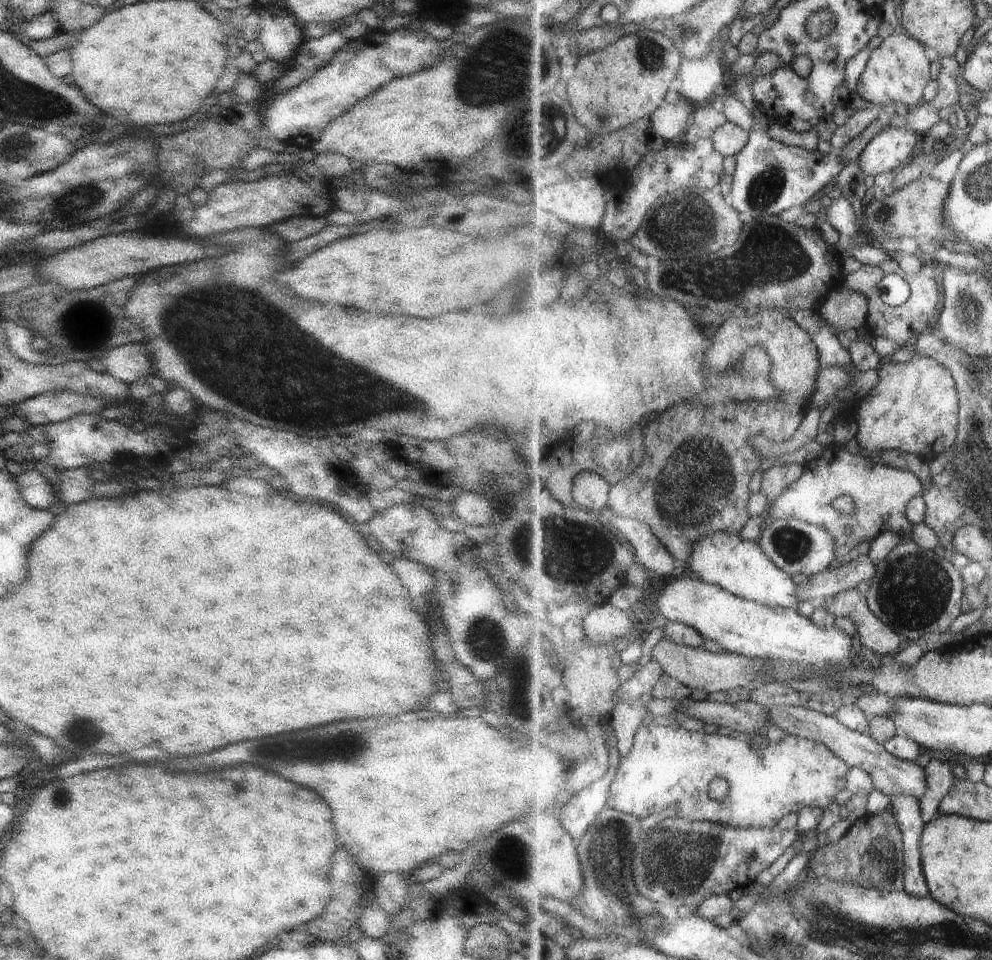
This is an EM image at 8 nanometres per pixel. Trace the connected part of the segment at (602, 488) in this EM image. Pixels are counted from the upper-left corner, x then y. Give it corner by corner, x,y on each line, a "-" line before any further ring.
583,472
573,482
575,504
585,506
587,510
601,512
603,508
609,507
607,506
609,490
611,490
609,482
594,472

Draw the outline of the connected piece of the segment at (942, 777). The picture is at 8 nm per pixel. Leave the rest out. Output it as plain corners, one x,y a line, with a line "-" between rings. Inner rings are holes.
932,760
926,766
928,776
928,789
925,796
920,800
923,818
928,823
938,815
940,802
949,794
954,787
956,774
952,762

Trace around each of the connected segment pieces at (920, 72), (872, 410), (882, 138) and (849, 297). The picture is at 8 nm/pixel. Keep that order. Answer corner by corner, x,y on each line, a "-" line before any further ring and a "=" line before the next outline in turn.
893,33
871,52
865,70
862,72
855,91
865,101
885,106
901,103
915,107
924,98
925,87
931,80
931,61
927,47
907,33
=
913,351
909,362
889,361
878,369
878,383
858,408
855,436
865,453
875,456
884,450
902,450
921,454
941,436
958,434
961,403
952,372
938,360
=
890,125
869,143
858,161
866,176
876,177
905,166
916,155
915,146
919,146
919,141
913,131
=
840,285
827,294
818,314
821,324
833,334
849,334
865,328
868,312
868,297
864,293

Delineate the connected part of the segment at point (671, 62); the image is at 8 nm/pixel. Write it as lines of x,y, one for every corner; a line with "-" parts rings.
643,28
623,35
605,50
587,54
579,60
567,88
577,120
597,134
607,134
645,118
663,104
671,82
678,77
682,59
680,49
668,36

